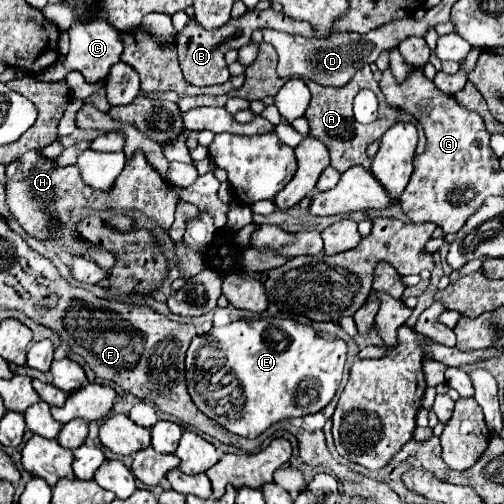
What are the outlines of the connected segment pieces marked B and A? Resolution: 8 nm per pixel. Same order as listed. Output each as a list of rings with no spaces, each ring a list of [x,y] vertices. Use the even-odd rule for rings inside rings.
[[[272,8],[258,12],[258,10],[248,10],[242,18],[238,20],[230,20],[230,24],[226,24],[226,28],[218,28],[218,32],[206,32],[202,26],[196,24],[196,20],[190,20],[188,26],[176,36],[176,48],[178,48],[178,60],[180,60],[180,68],[182,74],[186,78],[188,84],[192,86],[212,86],[212,84],[224,84],[230,74],[228,74],[228,66],[224,62],[224,54],[228,50],[240,50],[242,46],[246,46],[250,42],[250,36],[254,30],[262,30],[262,28],[274,28],[274,30],[282,30],[288,34],[302,34],[302,36],[314,36],[314,30],[310,28],[310,24],[302,24],[298,20],[292,20],[288,16],[284,16],[282,12],[274,12]]]
[[[362,66],[354,76],[352,80],[342,86],[342,88],[324,88],[324,86],[314,86],[312,90],[312,100],[310,100],[310,106],[306,110],[306,120],[310,124],[310,136],[320,140],[328,152],[330,152],[330,166],[336,168],[340,174],[346,172],[348,168],[352,166],[362,166],[362,168],[370,168],[370,158],[366,156],[366,148],[368,144],[372,144],[374,140],[380,140],[384,136],[384,132],[396,124],[396,122],[412,122],[416,125],[419,132],[419,141],[416,147],[416,154],[422,154],[425,150],[426,137],[423,133],[423,129],[417,120],[414,120],[412,116],[406,116],[406,112],[394,112],[392,108],[386,108],[386,102],[382,100],[382,92],[378,88],[378,82],[374,80],[372,72],[370,72],[370,66]],[[362,88],[368,88],[376,94],[378,98],[378,104],[380,104],[380,110],[378,110],[378,120],[374,124],[358,124],[354,120],[354,114],[352,114],[352,100],[354,96],[358,94],[358,90]]]

